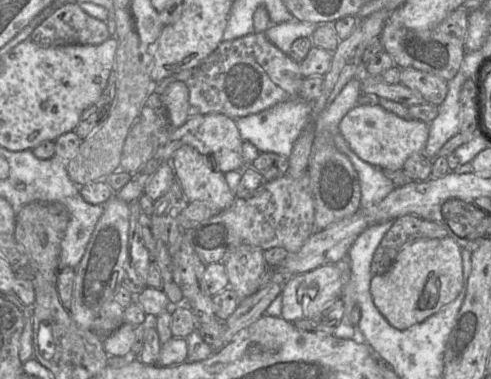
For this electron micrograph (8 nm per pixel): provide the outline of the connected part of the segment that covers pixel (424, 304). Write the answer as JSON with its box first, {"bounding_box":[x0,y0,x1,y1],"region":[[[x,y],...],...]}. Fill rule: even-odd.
{"bounding_box":[372,236,463,329],"region":[[[449,236],[417,239],[402,248],[388,271],[372,276],[373,302],[391,326],[408,329],[455,300],[463,286],[461,249]]]}

